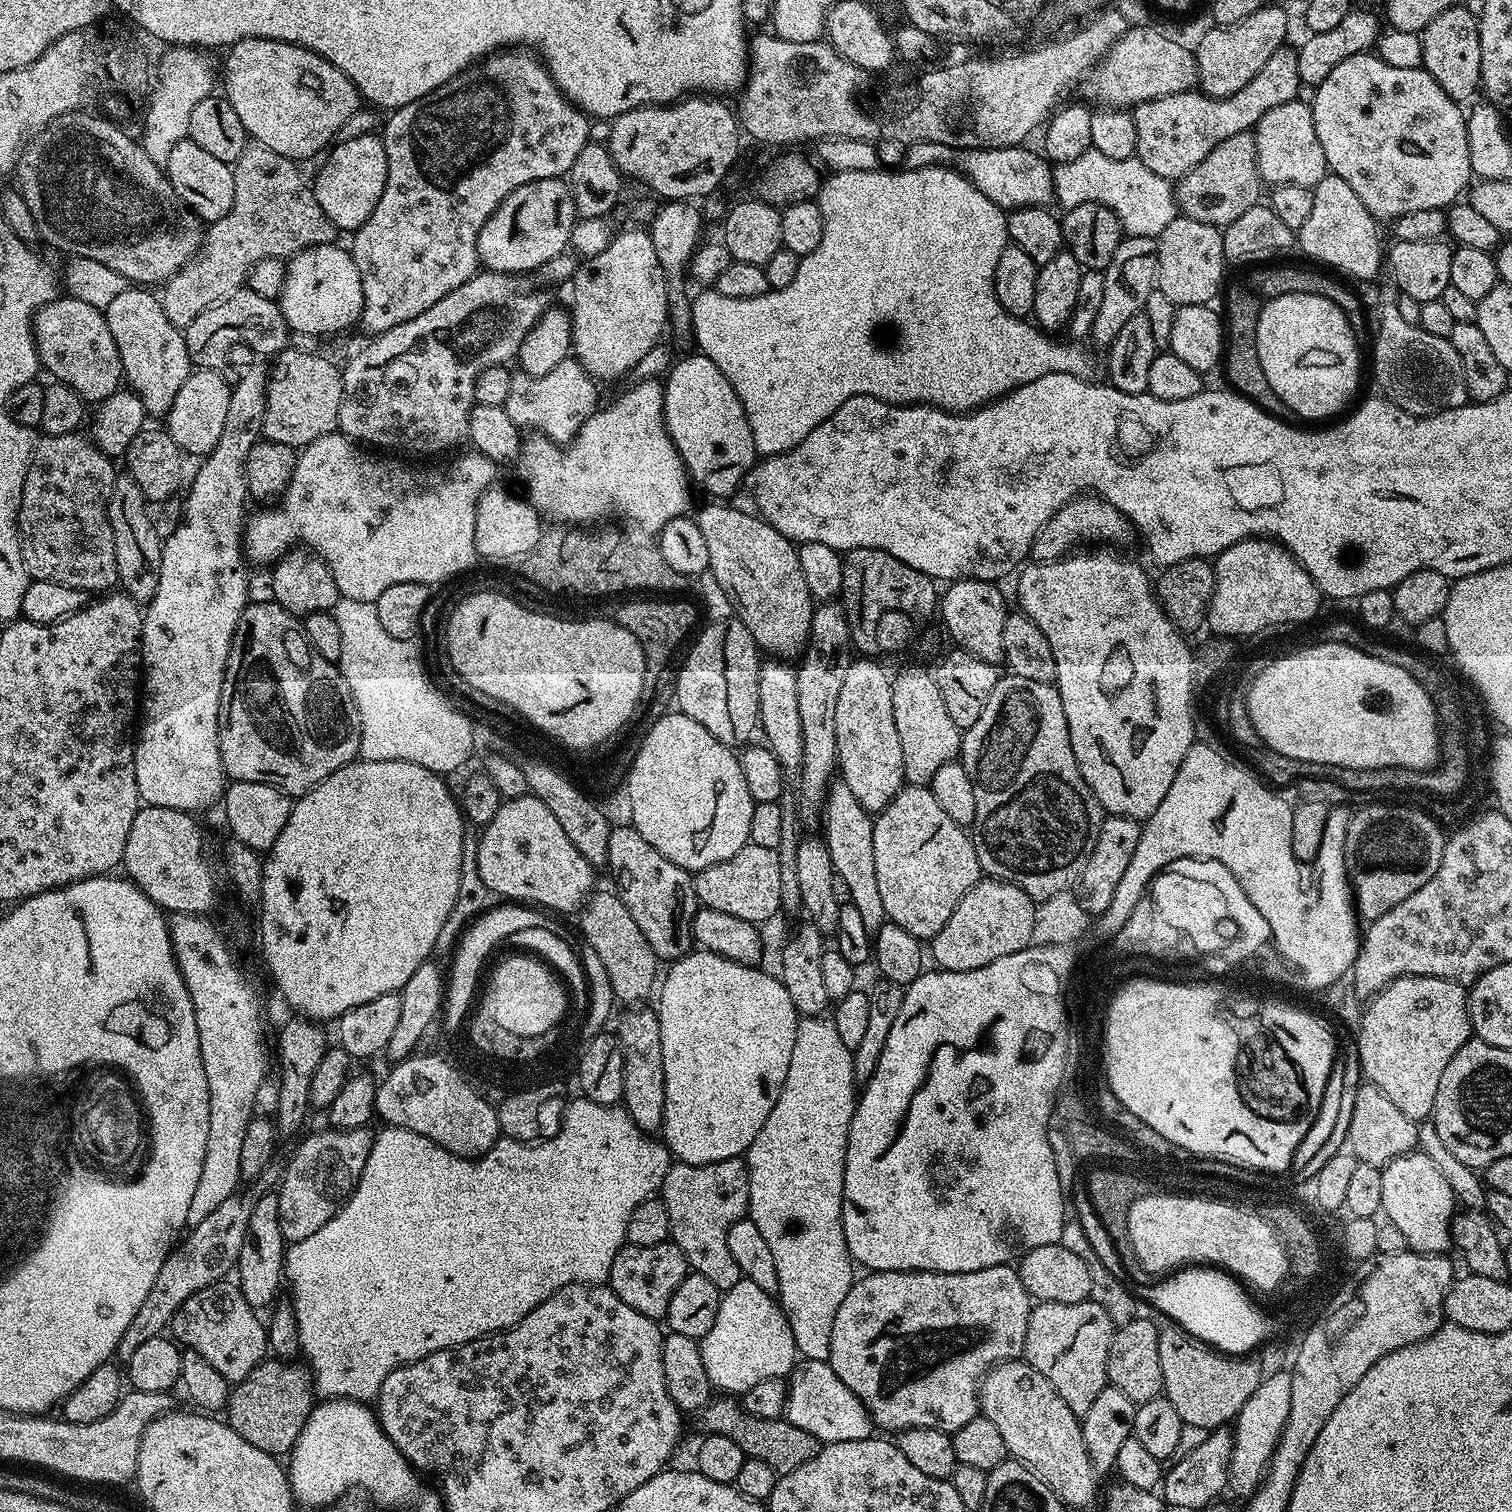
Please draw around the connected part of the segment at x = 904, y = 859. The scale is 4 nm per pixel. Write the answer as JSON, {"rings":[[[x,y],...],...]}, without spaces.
{"rings":[[[905,786],[900,789],[900,793],[875,817],[873,844],[875,873],[887,919],[914,934],[921,942],[931,941],[938,930],[950,922],[950,914],[954,914],[958,902],[962,902],[965,894],[982,879],[971,835],[942,811],[942,806],[938,806],[928,786]]]}

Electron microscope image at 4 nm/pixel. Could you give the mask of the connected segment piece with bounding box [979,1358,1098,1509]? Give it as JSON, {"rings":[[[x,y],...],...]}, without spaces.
{"rings":[[[1023,1358],[1006,1360],[996,1365],[981,1380],[979,1394],[980,1412],[986,1418],[990,1418],[990,1422],[994,1422],[994,1427],[1001,1432],[1002,1442],[1006,1442],[1006,1450],[1011,1459],[1020,1461],[1039,1480],[1046,1482],[1046,1486],[1050,1486],[1050,1490],[1054,1490],[1056,1497],[1069,1509],[1088,1508],[1095,1502],[1098,1474],[1092,1468],[1090,1456],[1086,1454],[1086,1442],[1082,1438],[1080,1425],[1081,1417],[1073,1414],[1070,1406],[1062,1402],[1054,1386],[1050,1386],[1050,1382],[1046,1382],[1046,1378],[1038,1374],[1034,1366],[1030,1366]]]}

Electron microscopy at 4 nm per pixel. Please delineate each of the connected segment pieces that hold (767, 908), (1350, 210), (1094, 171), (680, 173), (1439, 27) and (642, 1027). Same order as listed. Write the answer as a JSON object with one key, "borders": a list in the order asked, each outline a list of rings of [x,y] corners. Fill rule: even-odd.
{"borders":[[[[746,843],[734,858],[726,858],[726,862],[714,862],[714,866],[706,866],[695,873],[696,899],[710,910],[722,910],[722,914],[730,914],[733,918],[746,918],[746,922],[760,926],[763,920],[768,920],[776,911],[781,911],[779,895],[781,893],[781,871],[778,866],[779,854],[775,848],[754,846]]],[[[1326,174],[1311,189],[1313,205],[1310,216],[1298,230],[1298,248],[1317,265],[1329,264],[1337,273],[1356,280],[1372,280],[1382,272],[1382,248],[1380,252],[1380,232],[1378,221],[1362,206],[1362,198],[1350,190],[1342,178]]],[[[1089,149],[1079,158],[1053,167],[1054,194],[1063,209],[1083,202],[1098,202],[1113,210],[1121,231],[1127,236],[1158,238],[1178,214],[1175,187],[1154,170],[1147,169],[1136,157],[1112,159],[1096,149]]],[[[693,94],[690,96],[685,96],[684,99],[676,101],[675,104],[647,104],[645,108],[635,108],[630,110],[626,114],[615,117],[611,121],[610,127],[612,129],[608,132],[608,140],[606,139],[606,147],[610,158],[614,162],[614,166],[620,171],[621,177],[628,178],[628,176],[633,176],[640,184],[645,184],[652,192],[657,192],[658,195],[664,196],[665,201],[669,200],[687,200],[689,202],[695,201],[697,198],[695,196],[708,196],[724,179],[728,176],[728,171],[732,168],[732,163],[736,160],[736,155],[740,152],[740,132],[736,129],[736,120],[738,121],[738,116],[735,111],[732,112],[723,104],[723,99],[713,98],[708,94]]],[[[1460,6],[1442,10],[1442,14],[1438,14],[1438,18],[1424,28],[1422,37],[1423,68],[1431,74],[1434,82],[1438,82],[1438,86],[1442,86],[1442,90],[1446,90],[1446,94],[1450,94],[1452,100],[1471,101],[1471,96],[1481,91],[1482,42],[1477,13]]],[[[636,1006],[625,1012],[628,1013],[621,1018],[620,1029],[618,1029],[620,1049],[624,1055],[622,1106],[645,1134],[656,1134],[664,1126],[666,1102],[666,1074],[662,1066],[660,1017],[653,1009],[651,1012],[648,1006]]]]}

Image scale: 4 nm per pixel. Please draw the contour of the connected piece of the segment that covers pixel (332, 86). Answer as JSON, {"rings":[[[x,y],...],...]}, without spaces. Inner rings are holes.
{"rings":[[[246,38],[231,45],[226,55],[222,60],[224,99],[234,106],[249,137],[274,150],[274,154],[282,154],[282,158],[305,162],[311,156],[319,157],[341,135],[340,127],[362,104],[354,82],[338,66],[309,48],[266,38]]]}

